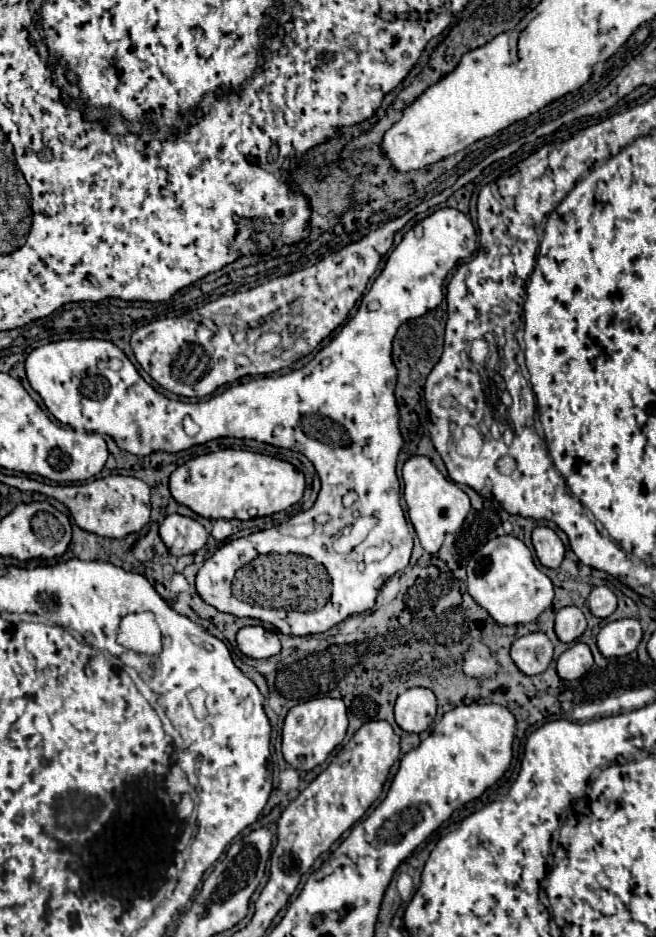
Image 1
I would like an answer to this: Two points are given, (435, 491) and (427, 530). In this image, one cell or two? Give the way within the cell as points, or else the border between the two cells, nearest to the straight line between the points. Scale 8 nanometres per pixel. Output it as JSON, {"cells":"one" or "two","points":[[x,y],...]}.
{"cells":"one","points":[[432,513]]}

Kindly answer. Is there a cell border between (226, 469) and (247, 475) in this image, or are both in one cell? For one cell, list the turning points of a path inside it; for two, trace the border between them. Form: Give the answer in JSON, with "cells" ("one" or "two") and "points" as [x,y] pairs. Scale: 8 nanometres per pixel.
{"cells":"one","points":[[236,475]]}

